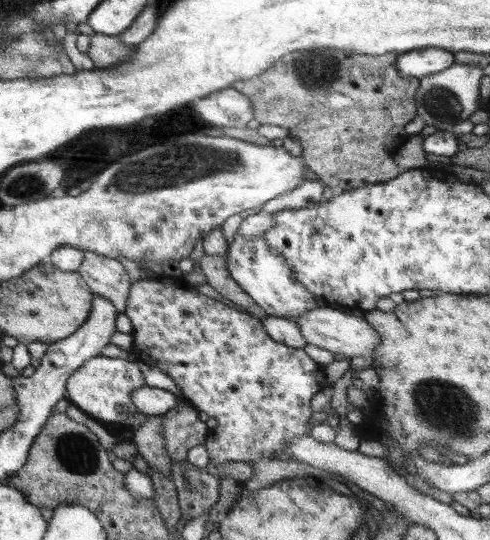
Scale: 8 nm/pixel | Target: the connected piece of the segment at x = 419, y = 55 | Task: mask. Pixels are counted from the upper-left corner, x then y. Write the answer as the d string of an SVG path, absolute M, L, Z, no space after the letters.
M424 48L399 54L395 67L402 77L423 78L448 69L455 62L454 52Z

